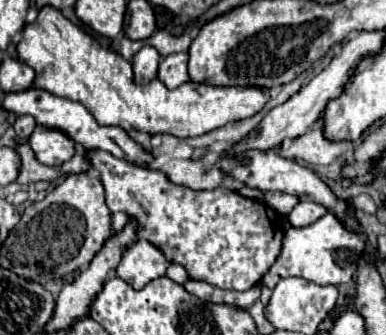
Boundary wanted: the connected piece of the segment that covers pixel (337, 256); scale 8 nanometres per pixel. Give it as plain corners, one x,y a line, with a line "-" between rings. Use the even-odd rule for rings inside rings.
326,214
320,220
316,220
310,226
294,228
290,226
282,240
282,252
276,258
276,262
270,266
270,270
264,274
262,282
268,288
274,288
278,280
288,276
300,276
314,284
326,286
340,286
352,280
356,266
358,266
358,254
366,248
366,234
350,232
342,226
342,222
334,214

